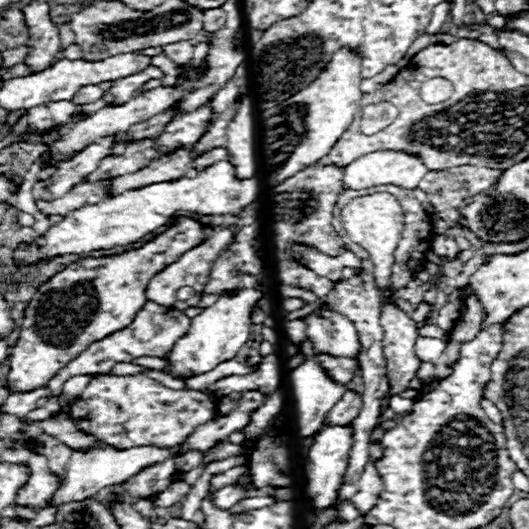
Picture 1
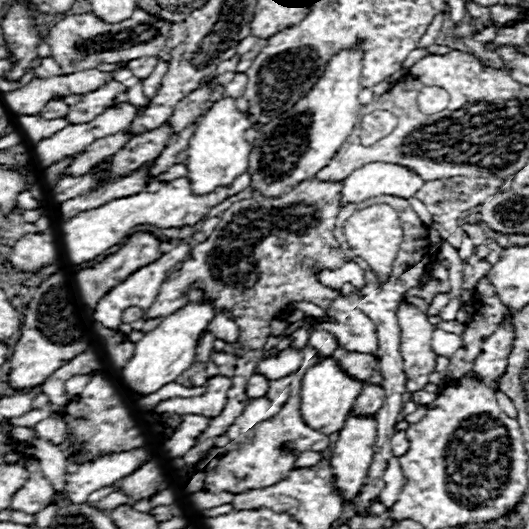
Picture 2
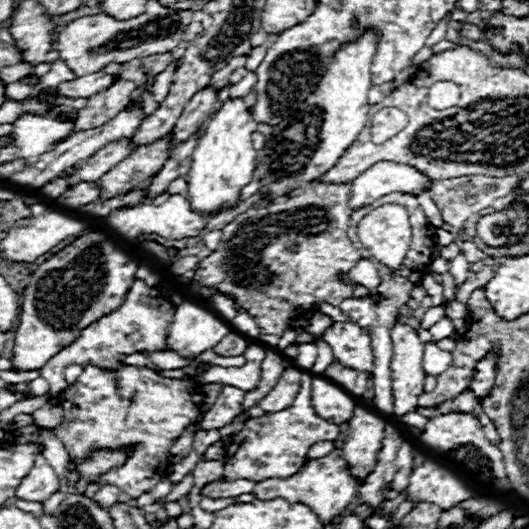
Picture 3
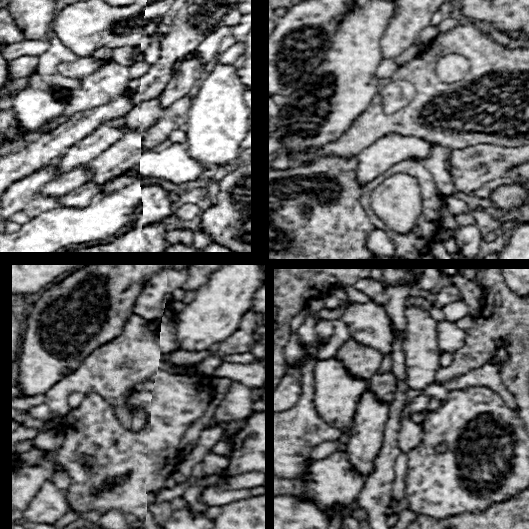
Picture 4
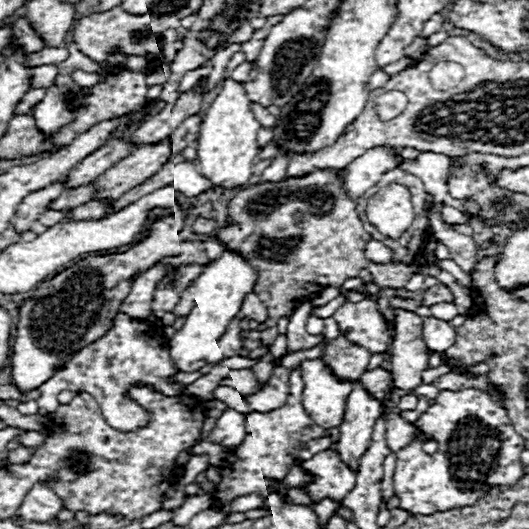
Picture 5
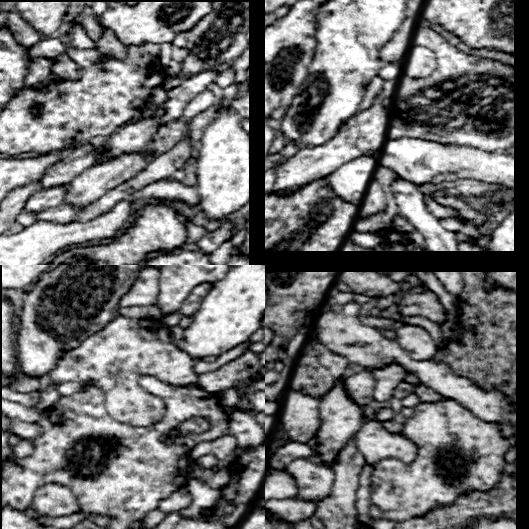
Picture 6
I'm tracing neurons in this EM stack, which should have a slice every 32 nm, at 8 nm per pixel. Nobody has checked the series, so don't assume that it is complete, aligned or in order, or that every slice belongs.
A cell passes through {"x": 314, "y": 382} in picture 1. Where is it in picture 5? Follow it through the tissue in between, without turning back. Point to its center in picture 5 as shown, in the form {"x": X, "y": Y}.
{"x": 325, "y": 396}

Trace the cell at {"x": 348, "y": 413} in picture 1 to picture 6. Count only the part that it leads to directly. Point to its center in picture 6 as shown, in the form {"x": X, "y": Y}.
{"x": 359, "y": 388}

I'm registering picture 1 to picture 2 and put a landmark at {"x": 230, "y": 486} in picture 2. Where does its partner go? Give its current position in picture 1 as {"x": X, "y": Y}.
{"x": 274, "y": 478}

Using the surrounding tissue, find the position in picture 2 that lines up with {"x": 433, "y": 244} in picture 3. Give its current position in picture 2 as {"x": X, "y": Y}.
{"x": 423, "y": 243}

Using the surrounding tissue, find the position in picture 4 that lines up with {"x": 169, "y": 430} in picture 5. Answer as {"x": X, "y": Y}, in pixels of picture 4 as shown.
{"x": 177, "y": 407}

